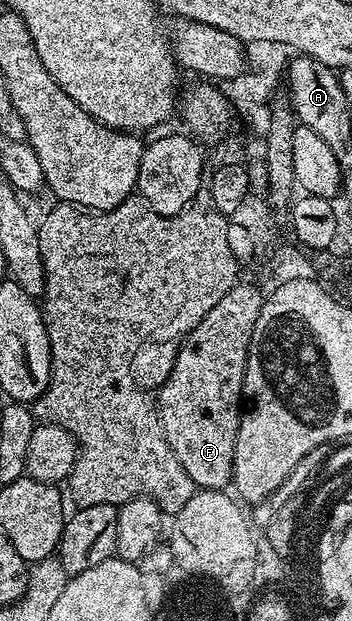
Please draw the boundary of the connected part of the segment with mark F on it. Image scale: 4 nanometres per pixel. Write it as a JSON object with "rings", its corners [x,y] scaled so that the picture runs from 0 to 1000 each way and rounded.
{"rings":[[[673,454],[656,462],[651,473],[639,473],[639,480],[628,480],[628,486],[616,486],[616,493],[605,493],[605,499],[594,499],[594,506],[582,506],[571,519],[560,519],[531,546],[511,554],[509,568],[497,573],[497,588],[486,591],[486,601],[474,604],[472,615],[446,633],[452,678],[503,744],[526,750],[526,763],[548,770],[557,787],[594,792],[642,787],[659,778],[679,673],[696,651],[696,589],[719,544],[719,525],[730,525],[736,501],[753,481],[744,469],[736,472],[719,459],[690,456]]]}

